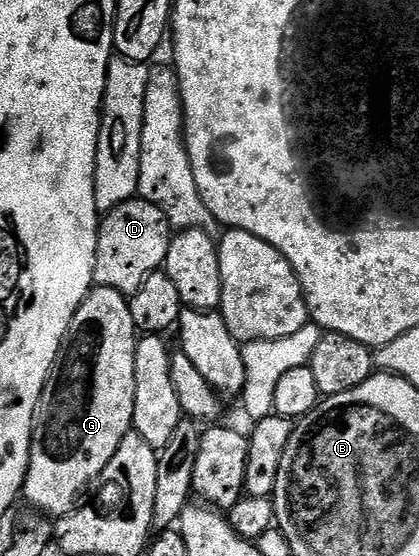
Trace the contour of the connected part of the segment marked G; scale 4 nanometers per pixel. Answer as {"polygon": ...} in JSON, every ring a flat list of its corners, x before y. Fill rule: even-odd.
{"polygon":[[92,288,69,324,43,395,39,398,39,409,35,411,35,431,31,433,31,459,22,493,22,497,28,498,31,501,28,503,34,509,48,516,72,514,84,501,83,493,92,489,93,483,103,473,109,460,113,460,113,452,121,448,121,440,132,433,136,343,137,331,133,324,130,301,113,288]]}

